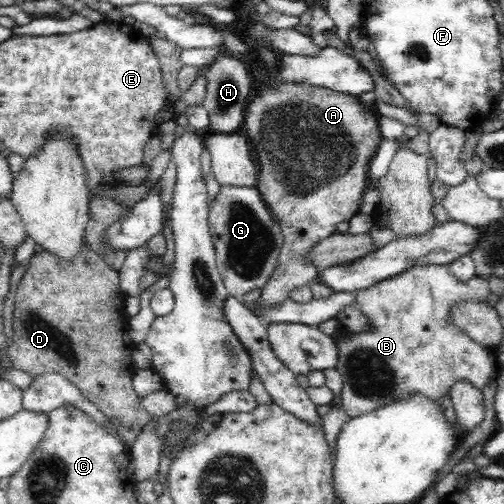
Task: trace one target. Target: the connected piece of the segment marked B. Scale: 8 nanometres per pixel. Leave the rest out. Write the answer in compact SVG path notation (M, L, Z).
M426 262L354 293L358 299L356 305L368 319L370 328L364 332L344 331L342 338L335 340L338 359L334 367L342 377L342 386L336 393L340 397L341 407L350 418L416 393L425 395L441 406L442 398L449 396L455 382L468 381L482 390L499 369L493 349L474 342L462 329L453 325L449 318L454 303L460 303L461 300L486 300L491 293L488 281L475 276L468 282L460 282L450 273L448 265Z

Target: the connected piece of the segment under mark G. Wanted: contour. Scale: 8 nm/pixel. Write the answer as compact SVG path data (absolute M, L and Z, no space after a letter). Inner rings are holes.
M220 185L219 192L212 202L209 202L207 222L209 235L212 237L215 246L217 269L222 277L227 294L242 301L244 294L261 288L272 276L284 244L283 232L271 216L271 212L268 211L266 203L264 203L256 187Z

